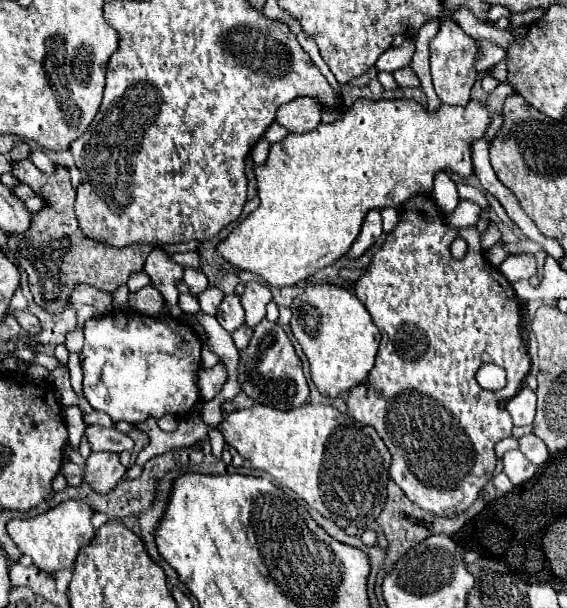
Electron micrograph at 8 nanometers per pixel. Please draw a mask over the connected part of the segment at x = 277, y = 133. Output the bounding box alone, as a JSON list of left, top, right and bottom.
[264,122,290,144]

